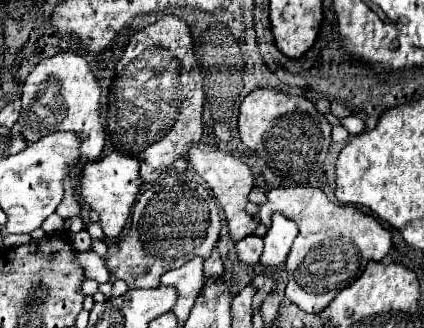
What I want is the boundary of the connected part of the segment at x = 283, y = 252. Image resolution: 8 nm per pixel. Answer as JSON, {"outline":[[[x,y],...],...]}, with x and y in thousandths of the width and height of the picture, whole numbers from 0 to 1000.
{"outline":[[[644,655],[639,698],[625,716],[625,765],[616,777],[616,808],[634,820],[667,820],[691,729],[700,723],[700,686],[667,655]]]}

